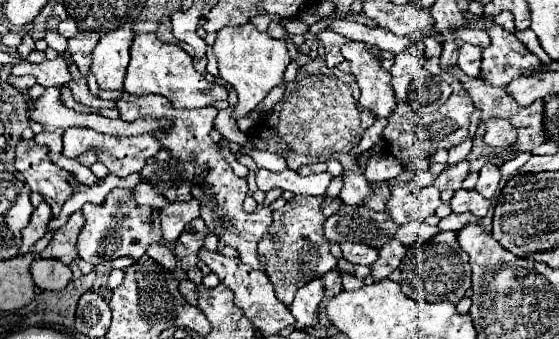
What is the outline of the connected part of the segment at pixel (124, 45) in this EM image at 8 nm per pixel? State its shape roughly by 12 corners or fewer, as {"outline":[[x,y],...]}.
{"outline":[[134,30],[100,38],[92,74],[104,90],[122,90]]}

